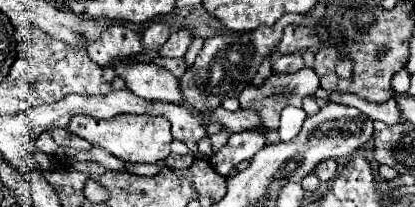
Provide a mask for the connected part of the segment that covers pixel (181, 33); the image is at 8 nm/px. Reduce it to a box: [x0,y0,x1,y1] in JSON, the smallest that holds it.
[159,28,195,58]

